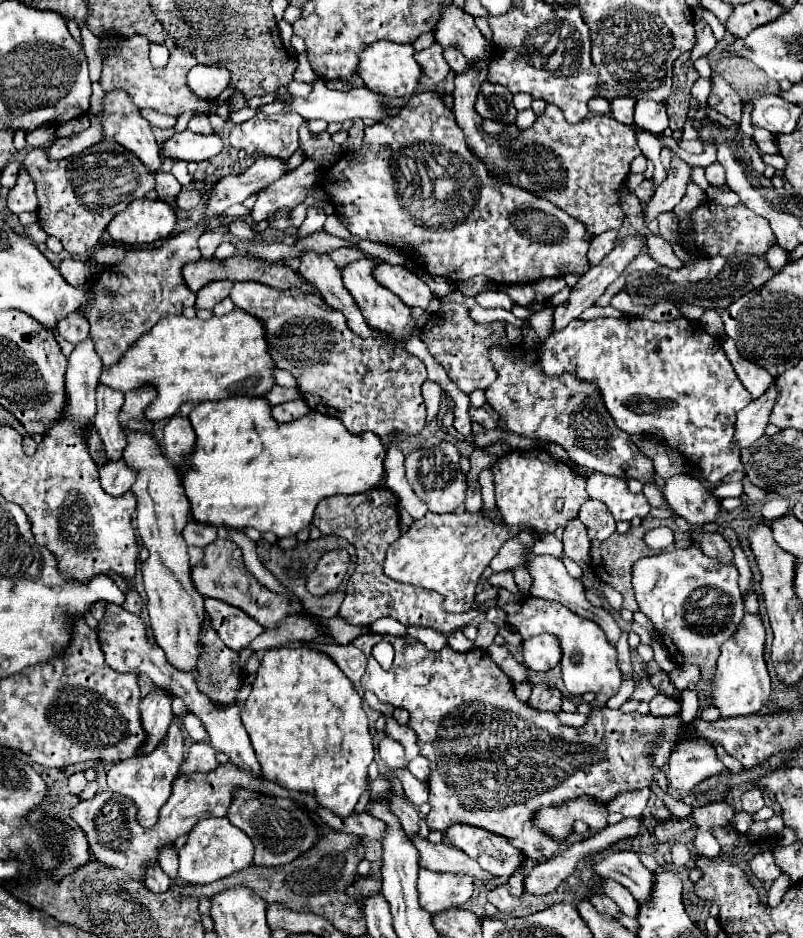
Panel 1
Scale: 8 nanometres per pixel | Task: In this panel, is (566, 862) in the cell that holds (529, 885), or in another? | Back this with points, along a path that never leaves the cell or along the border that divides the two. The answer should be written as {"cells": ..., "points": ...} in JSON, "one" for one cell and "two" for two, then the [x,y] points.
{"cells":"one","points":[[546,875]]}

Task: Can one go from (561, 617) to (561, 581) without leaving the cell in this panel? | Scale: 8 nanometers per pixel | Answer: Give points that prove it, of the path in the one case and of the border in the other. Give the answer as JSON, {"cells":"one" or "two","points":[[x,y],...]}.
{"cells":"two","points":[[533,597],[561,603],[576,615],[594,621],[606,634],[608,643],[615,646]]}

